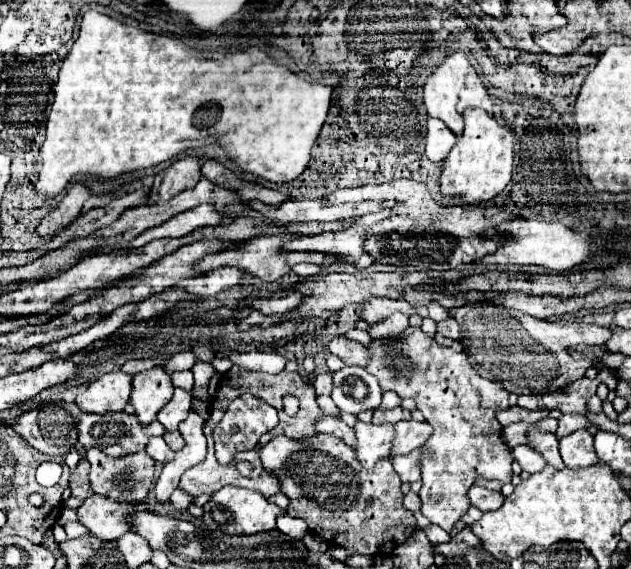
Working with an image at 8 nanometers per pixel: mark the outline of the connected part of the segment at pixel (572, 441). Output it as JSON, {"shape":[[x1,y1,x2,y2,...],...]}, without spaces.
{"shape":[[577,430,561,438,561,458,567,468,585,468,597,464,597,454,593,448,593,436,587,430]]}

